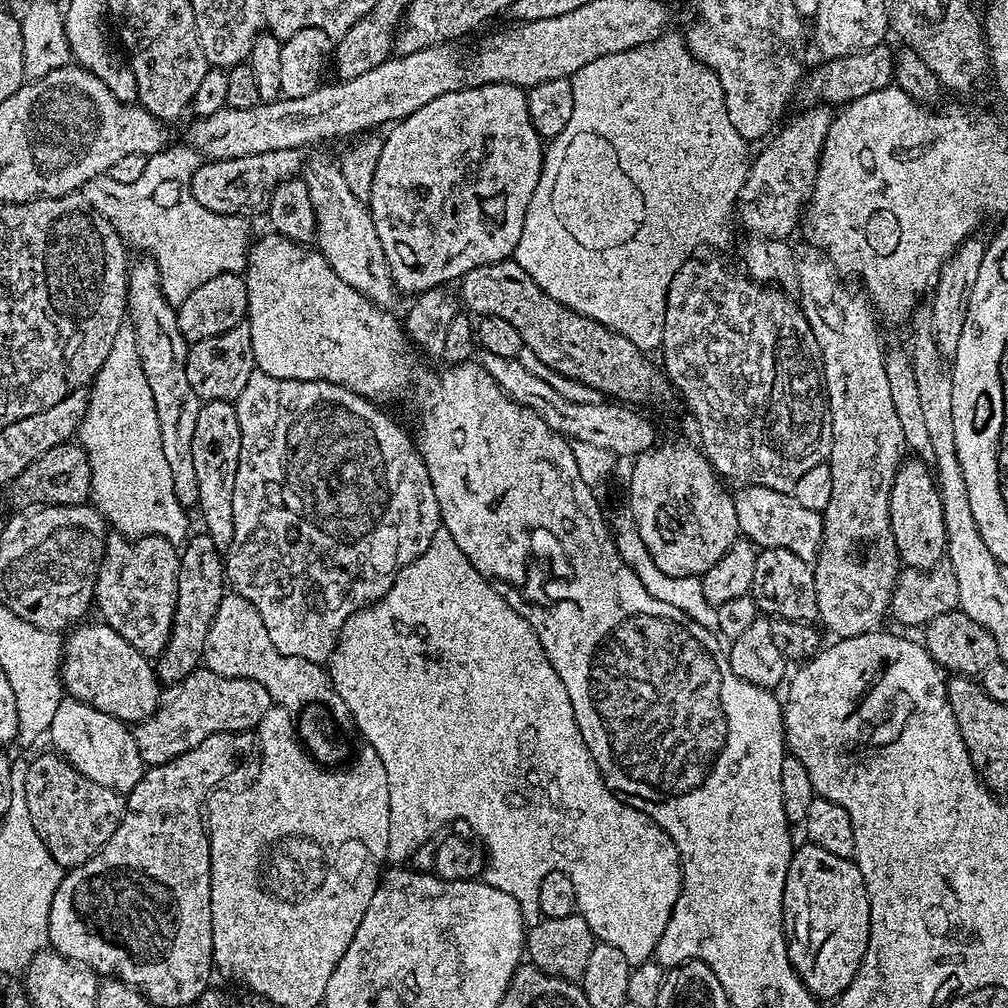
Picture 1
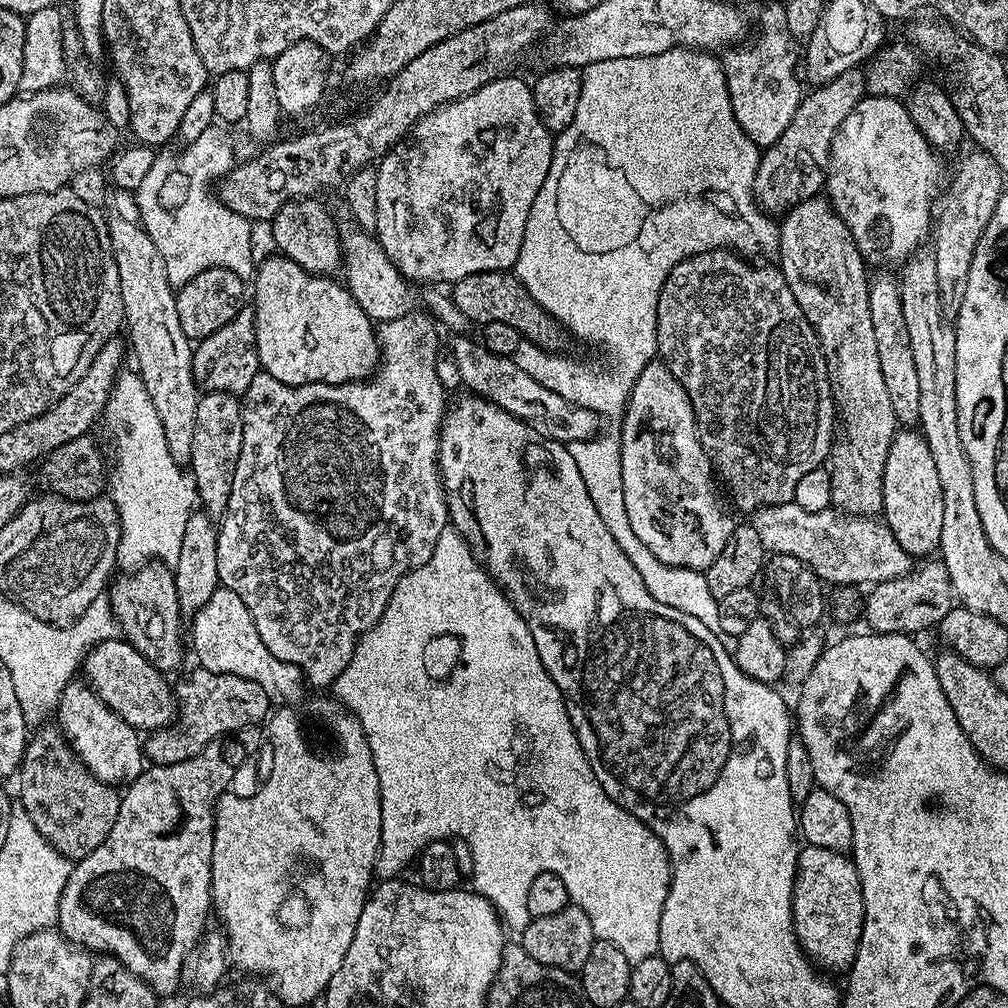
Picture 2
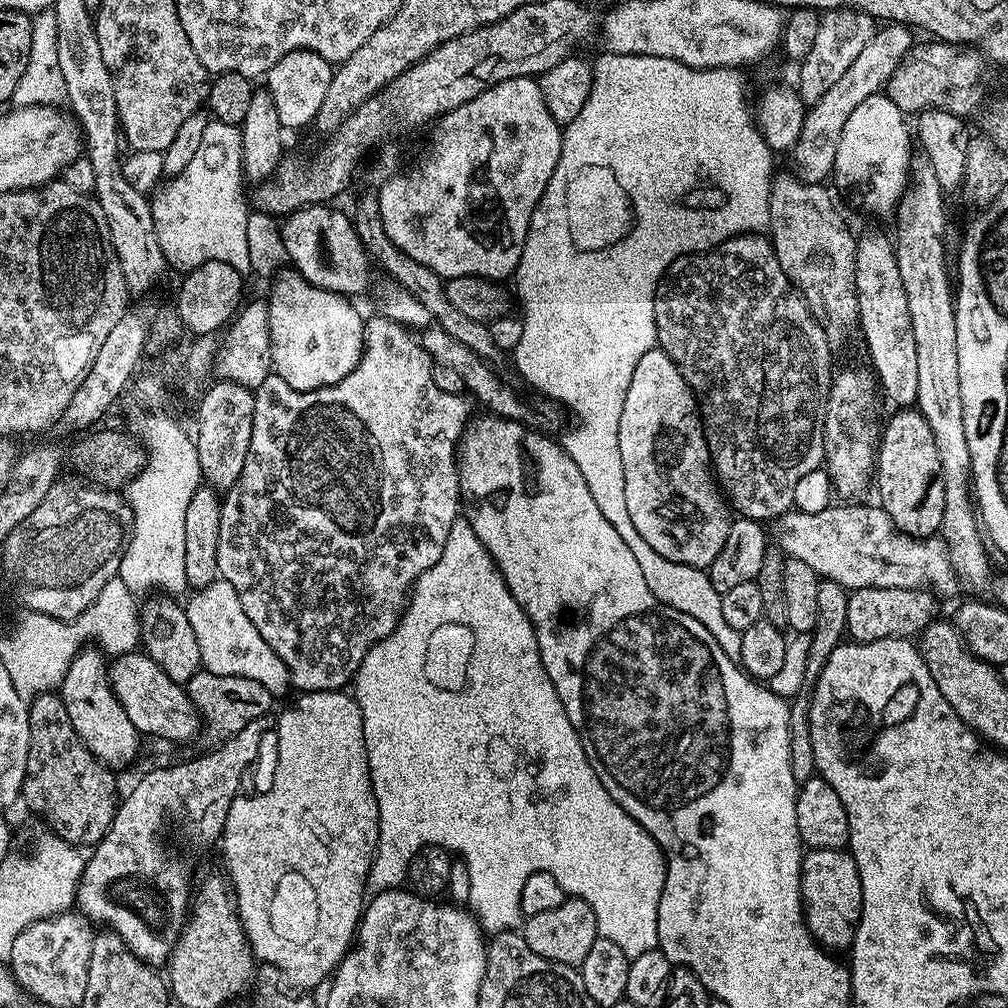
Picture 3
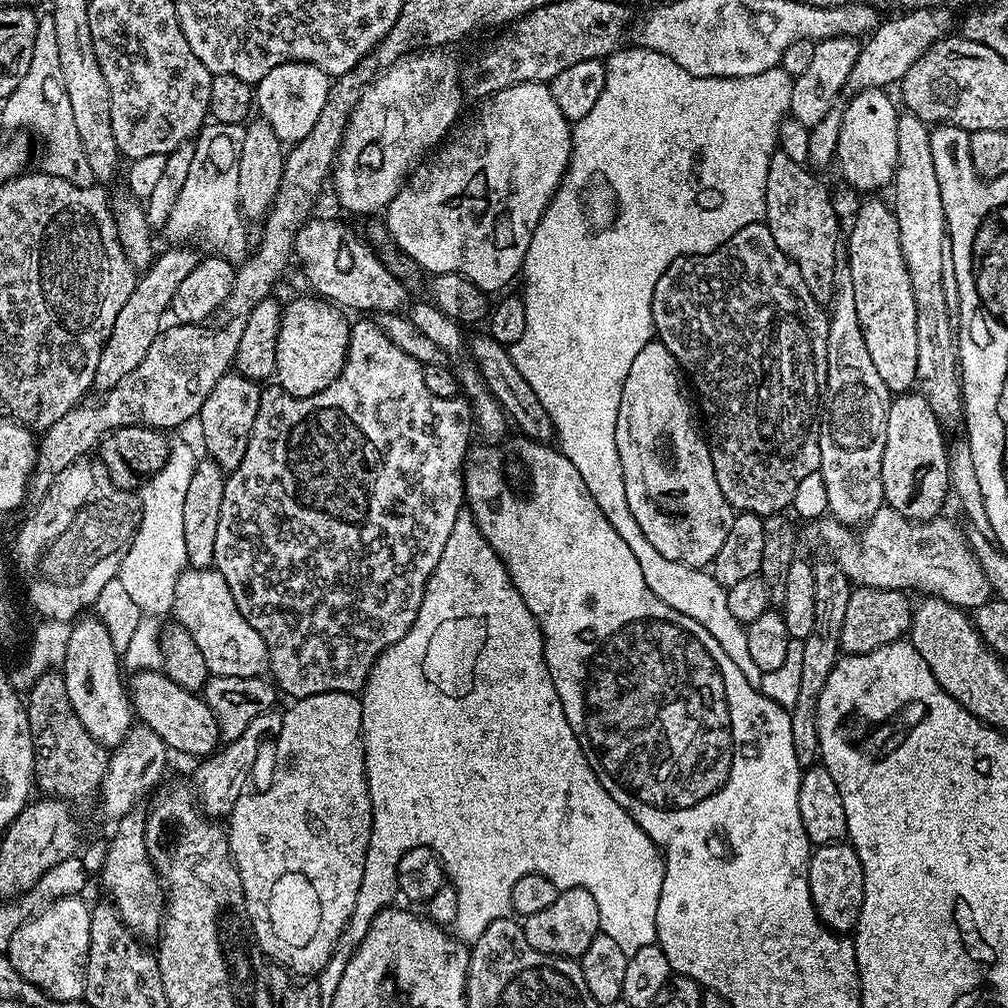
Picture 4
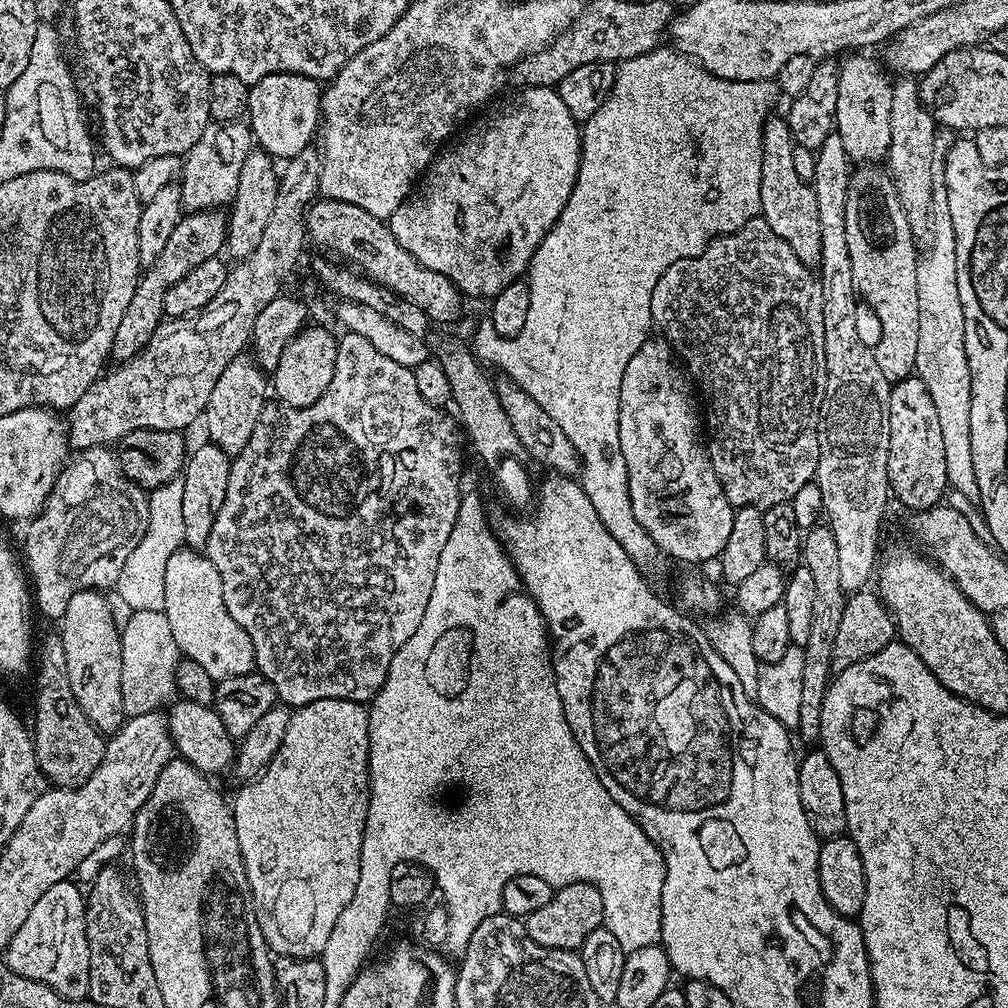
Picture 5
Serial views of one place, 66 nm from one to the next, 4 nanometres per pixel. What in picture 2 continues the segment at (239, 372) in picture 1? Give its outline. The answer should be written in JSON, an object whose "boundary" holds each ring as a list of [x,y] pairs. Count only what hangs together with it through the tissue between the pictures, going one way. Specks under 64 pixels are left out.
{"boundary":[[[248,306],[234,314],[234,318],[230,318],[230,322],[222,326],[222,330],[199,341],[192,353],[192,377],[196,379],[197,389],[204,392],[242,394],[261,371],[256,345],[256,314]]]}

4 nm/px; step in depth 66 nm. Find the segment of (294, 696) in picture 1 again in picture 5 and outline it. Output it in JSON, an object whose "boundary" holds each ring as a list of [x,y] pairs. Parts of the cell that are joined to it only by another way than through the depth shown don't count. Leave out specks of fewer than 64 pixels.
{"boundary":[[[185,546],[166,564],[166,606],[163,612],[170,622],[170,634],[174,634],[181,657],[198,662],[212,680],[219,682],[247,676],[256,668],[254,642],[247,630],[230,618],[230,610],[226,610],[222,598],[222,578],[218,578],[214,562],[210,562],[203,551]]]}

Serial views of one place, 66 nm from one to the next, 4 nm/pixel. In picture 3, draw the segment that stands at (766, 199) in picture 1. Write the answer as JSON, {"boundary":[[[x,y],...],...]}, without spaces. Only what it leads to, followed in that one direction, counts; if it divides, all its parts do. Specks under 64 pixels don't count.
{"boundary":[[[888,22],[877,27],[874,38],[866,42],[858,58],[854,58],[850,70],[846,70],[846,74],[842,74],[842,78],[838,78],[838,82],[834,82],[834,86],[830,86],[830,90],[826,90],[826,94],[822,94],[822,98],[818,98],[818,102],[805,111],[802,134],[790,153],[790,159],[796,163],[795,175],[807,184],[824,184],[832,176],[834,154],[838,154],[838,138],[842,138],[846,118],[854,114],[854,106],[877,95],[887,85],[894,66],[898,66],[898,62],[902,62],[902,58],[912,49],[912,35],[913,29],[902,24]]]}

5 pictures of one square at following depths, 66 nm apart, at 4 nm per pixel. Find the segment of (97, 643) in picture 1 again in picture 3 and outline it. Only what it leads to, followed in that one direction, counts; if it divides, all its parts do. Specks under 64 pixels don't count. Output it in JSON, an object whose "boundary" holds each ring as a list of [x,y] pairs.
{"boundary":[[[135,650],[115,657],[108,670],[108,681],[112,683],[112,692],[118,702],[122,702],[122,710],[126,710],[126,718],[130,718],[136,731],[145,737],[157,736],[160,740],[184,744],[201,735],[200,713],[193,706],[187,691],[175,684],[143,651]]]}

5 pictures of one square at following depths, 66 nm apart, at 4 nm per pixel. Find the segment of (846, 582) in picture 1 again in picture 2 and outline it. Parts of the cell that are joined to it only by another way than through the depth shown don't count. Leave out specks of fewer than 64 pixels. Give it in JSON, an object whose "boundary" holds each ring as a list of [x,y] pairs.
{"boundary":[[[811,196],[808,200],[799,200],[796,204],[791,205],[783,213],[780,225],[780,254],[778,257],[778,267],[780,273],[786,278],[786,282],[792,288],[794,302],[802,306],[802,314],[816,329],[816,337],[820,340],[820,345],[826,358],[828,367],[828,380],[832,383],[832,395],[836,411],[838,413],[838,439],[833,443],[830,453],[830,471],[832,474],[832,504],[839,511],[845,514],[876,514],[883,509],[882,502],[882,478],[886,470],[886,454],[890,450],[892,440],[898,431],[894,406],[890,406],[890,393],[886,391],[886,381],[882,378],[882,365],[878,363],[878,342],[874,342],[874,324],[870,322],[870,302],[868,301],[868,286],[870,283],[869,269],[866,267],[864,253],[858,250],[858,246],[852,240],[852,232],[842,222],[840,215],[834,211],[832,205],[827,199],[820,196]]]}

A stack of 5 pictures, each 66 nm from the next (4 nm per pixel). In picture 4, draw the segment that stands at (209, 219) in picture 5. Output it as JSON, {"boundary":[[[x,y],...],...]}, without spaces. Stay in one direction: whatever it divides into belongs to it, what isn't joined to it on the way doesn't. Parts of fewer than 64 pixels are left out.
{"boundary":[[[168,246],[164,253],[157,255],[149,268],[143,269],[142,275],[137,279],[134,290],[130,290],[130,298],[126,298],[122,310],[118,313],[118,318],[114,318],[114,330],[110,330],[110,338],[106,338],[102,354],[98,358],[98,366],[94,370],[92,388],[97,393],[108,392],[130,370],[135,370],[142,363],[142,358],[146,358],[146,350],[154,346],[154,338],[162,331],[160,319],[171,309],[172,299],[182,286],[182,281],[189,276],[190,270],[198,266],[202,259],[201,253],[196,253],[197,249],[192,246]]]}

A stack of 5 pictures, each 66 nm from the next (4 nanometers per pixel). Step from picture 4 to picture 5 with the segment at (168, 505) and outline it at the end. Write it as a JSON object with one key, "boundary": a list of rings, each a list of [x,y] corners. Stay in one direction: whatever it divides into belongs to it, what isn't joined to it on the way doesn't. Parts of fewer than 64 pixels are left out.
{"boundary":[[[183,479],[171,480],[160,488],[151,489],[148,497],[150,518],[146,526],[146,534],[138,546],[134,546],[134,554],[126,558],[126,566],[122,566],[122,574],[118,574],[118,582],[114,592],[132,608],[138,610],[164,611],[166,606],[166,564],[175,552],[185,547],[182,534],[182,486]]]}

